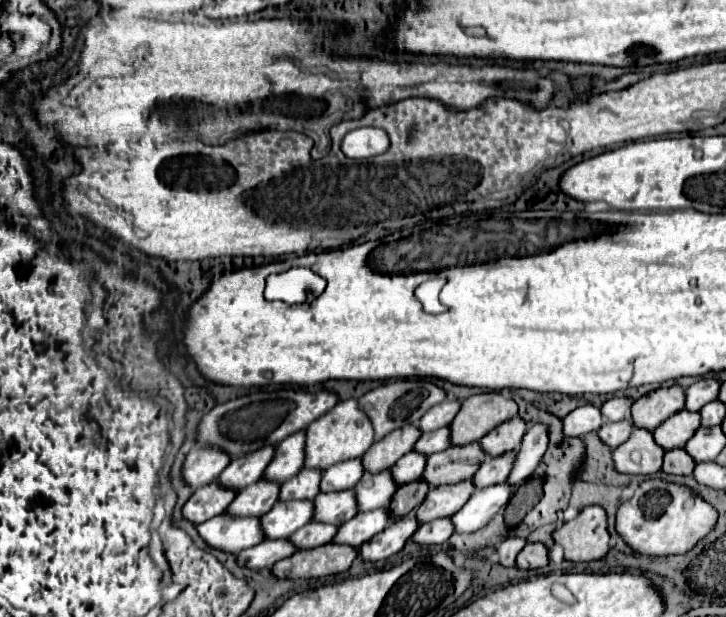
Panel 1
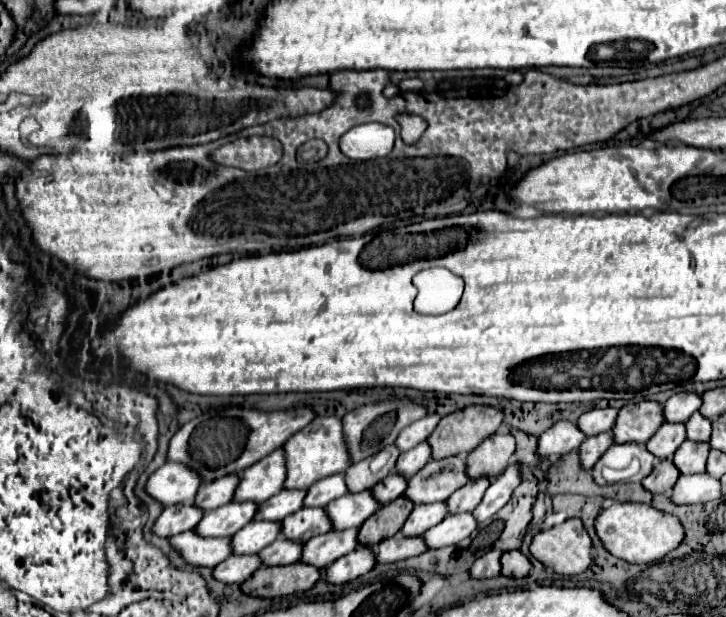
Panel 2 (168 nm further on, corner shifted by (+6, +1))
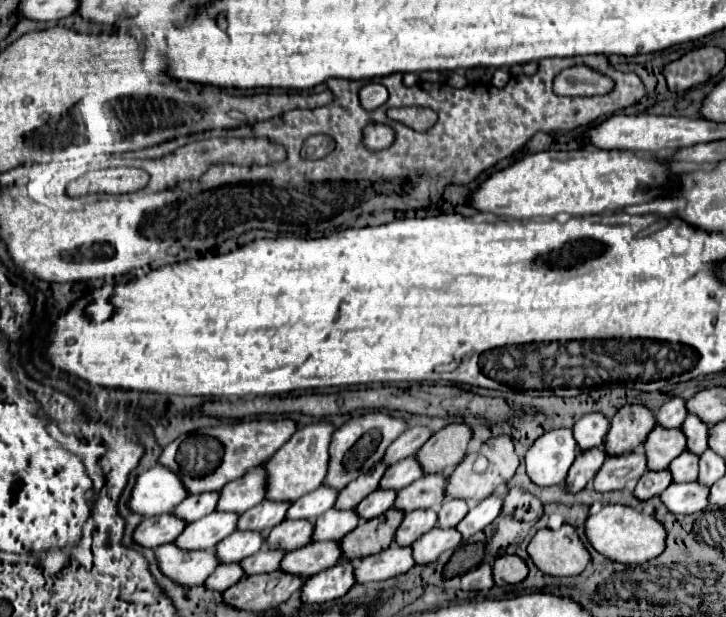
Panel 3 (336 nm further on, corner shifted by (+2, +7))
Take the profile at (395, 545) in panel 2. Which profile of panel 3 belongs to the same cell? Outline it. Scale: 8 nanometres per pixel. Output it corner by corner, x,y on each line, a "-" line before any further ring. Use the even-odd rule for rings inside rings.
390,545
384,553
376,553
372,557
364,557
364,561
354,563
354,579
356,583
372,583
386,581
398,575
404,575
412,561
412,549
400,549
400,545

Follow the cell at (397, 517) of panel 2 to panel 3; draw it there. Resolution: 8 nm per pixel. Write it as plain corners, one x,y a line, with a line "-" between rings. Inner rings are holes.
388,509
388,513
360,523
354,531
350,531
342,541
340,541
340,551
342,559
354,561
354,559
364,559
368,555
380,553
382,549
388,549
392,545
392,537
402,521
404,513
398,509

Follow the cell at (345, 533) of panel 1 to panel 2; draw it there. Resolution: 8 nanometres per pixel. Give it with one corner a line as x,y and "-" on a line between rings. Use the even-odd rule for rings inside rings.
358,527
344,529
344,531
330,531
306,541
302,559
304,563
312,563
320,569
326,569
342,555
348,555
350,551
354,551
358,545
360,545

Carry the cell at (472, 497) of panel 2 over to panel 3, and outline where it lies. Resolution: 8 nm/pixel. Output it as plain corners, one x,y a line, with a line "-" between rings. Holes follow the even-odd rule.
444,501
438,511
438,527
440,529
456,527
466,513
468,505
464,505
464,501

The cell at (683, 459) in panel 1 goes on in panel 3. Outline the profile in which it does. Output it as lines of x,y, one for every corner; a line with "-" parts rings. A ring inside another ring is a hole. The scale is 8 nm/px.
646,471
634,487
634,497
640,501
652,499
652,497
660,495
672,483
670,479
672,479
672,475
668,471

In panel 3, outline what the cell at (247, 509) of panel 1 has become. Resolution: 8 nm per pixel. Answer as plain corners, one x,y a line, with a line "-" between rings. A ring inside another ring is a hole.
210,513
190,525
176,537
174,545
184,551
212,551
224,537
236,529
236,513

